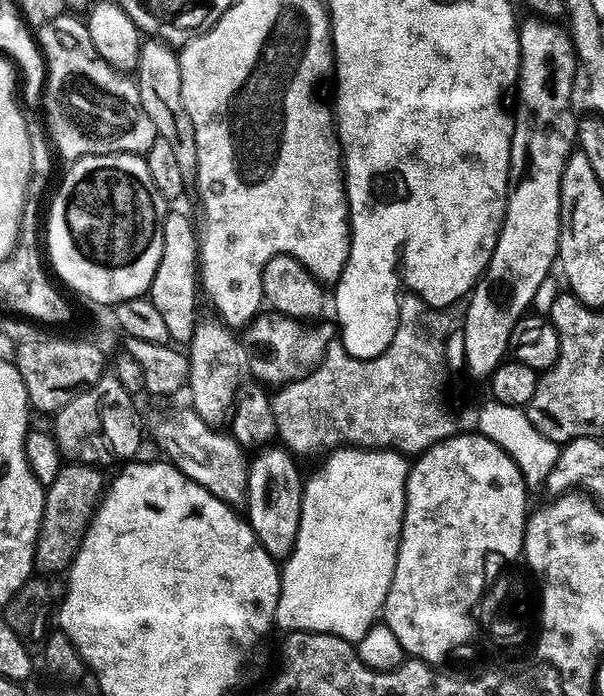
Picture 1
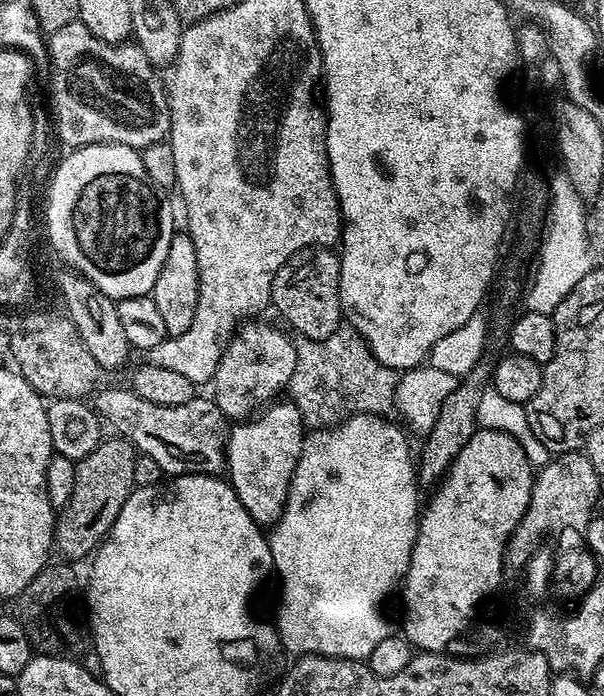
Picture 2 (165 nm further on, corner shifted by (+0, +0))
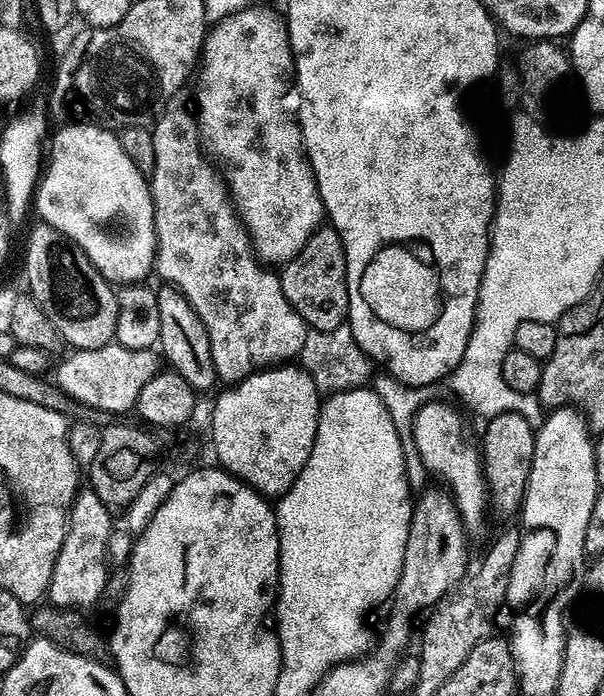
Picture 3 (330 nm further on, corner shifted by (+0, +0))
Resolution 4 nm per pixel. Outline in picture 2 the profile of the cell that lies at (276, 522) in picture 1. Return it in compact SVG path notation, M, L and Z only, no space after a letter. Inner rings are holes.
M273 402L259 414L239 421L226 436L226 472L242 506L261 526L274 526L282 518L290 482L304 449L306 425L290 402Z

